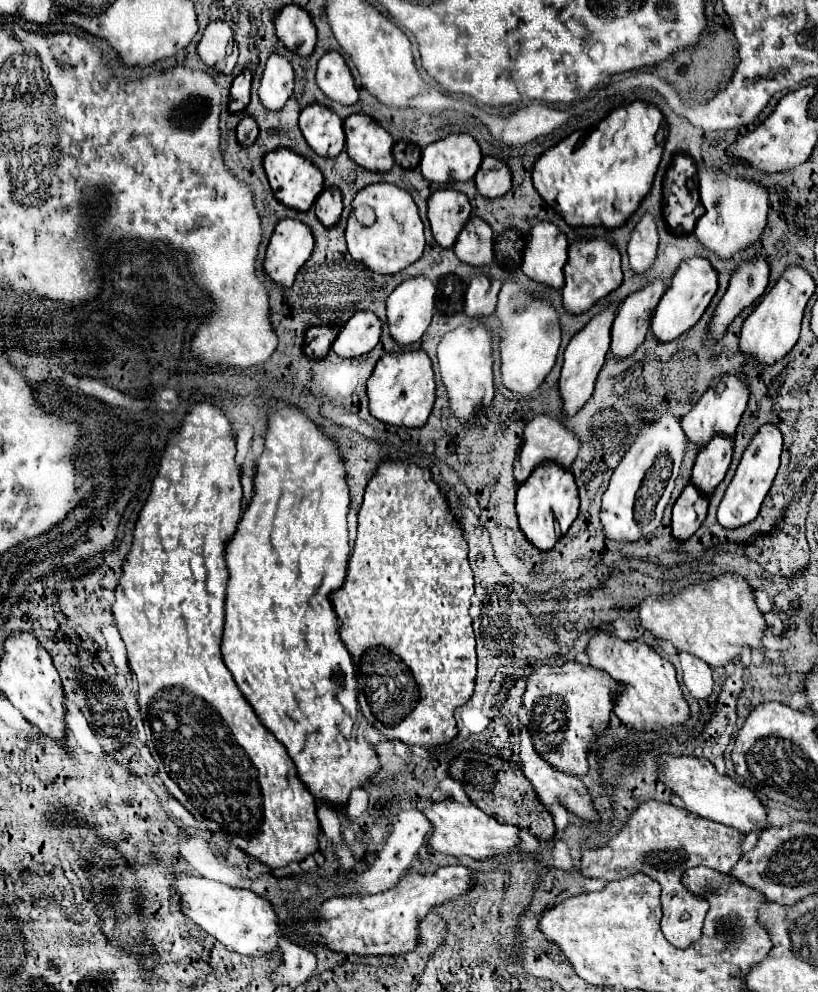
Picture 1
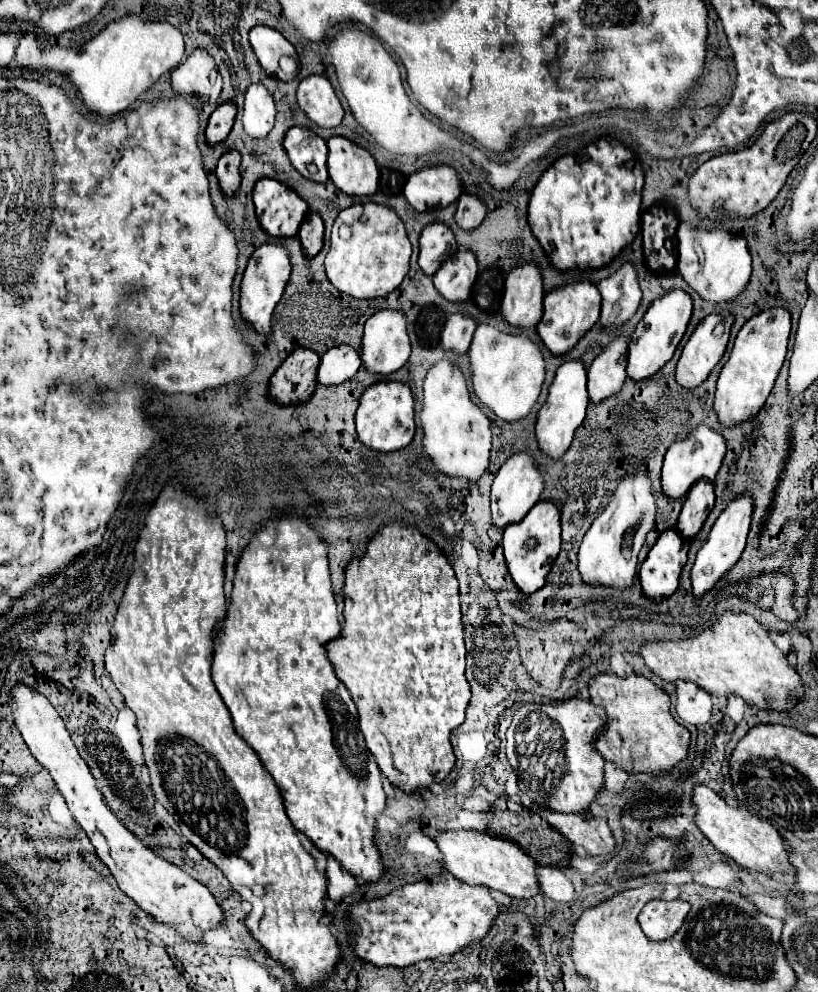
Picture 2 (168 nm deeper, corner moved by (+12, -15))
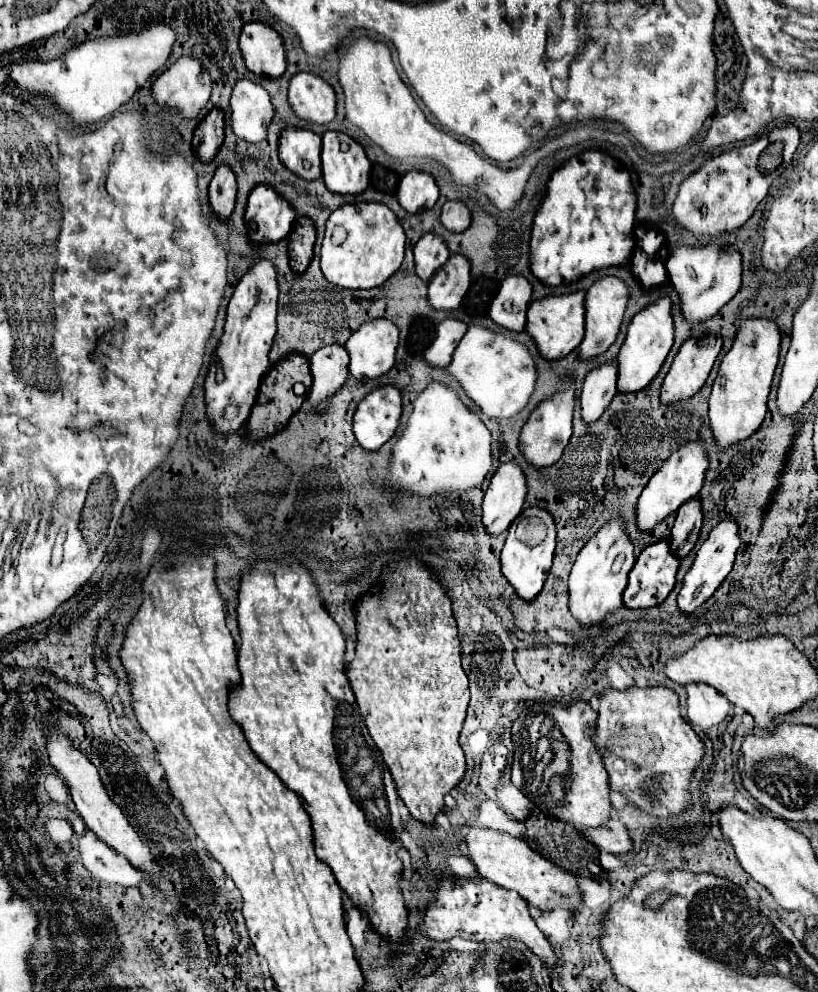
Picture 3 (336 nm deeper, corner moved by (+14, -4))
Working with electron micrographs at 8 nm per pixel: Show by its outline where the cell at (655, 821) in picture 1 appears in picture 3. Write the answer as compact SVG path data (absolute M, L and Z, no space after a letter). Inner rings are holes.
M667 889L657 890L657 892L653 892L653 894L649 894L647 898L645 898L645 908L661 908L667 900L669 900L669 891Z

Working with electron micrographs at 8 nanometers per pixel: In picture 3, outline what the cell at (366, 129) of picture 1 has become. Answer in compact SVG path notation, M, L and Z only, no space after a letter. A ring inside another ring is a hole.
M343 132L323 134L323 180L331 192L361 194L369 186L371 162L359 142Z

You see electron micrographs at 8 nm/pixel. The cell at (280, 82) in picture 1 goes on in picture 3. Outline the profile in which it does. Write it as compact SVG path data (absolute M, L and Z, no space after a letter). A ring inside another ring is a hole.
M239 80L231 96L231 128L247 142L261 142L273 118L269 92L251 80Z

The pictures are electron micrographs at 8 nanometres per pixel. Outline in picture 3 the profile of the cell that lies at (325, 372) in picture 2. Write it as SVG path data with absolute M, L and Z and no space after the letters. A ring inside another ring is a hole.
M329 344L319 348L311 358L313 386L309 390L309 402L319 404L345 384L349 374L349 352L341 344Z

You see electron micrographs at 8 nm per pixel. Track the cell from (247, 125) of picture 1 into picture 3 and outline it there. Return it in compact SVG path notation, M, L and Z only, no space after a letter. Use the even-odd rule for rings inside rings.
M221 164L215 170L215 176L209 184L209 202L211 208L221 216L221 218L229 218L233 208L235 208L235 196L237 196L237 180L235 180L235 172L231 170L231 166Z

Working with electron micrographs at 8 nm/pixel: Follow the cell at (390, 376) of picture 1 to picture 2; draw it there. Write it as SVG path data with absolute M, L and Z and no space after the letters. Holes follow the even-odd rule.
M387 381L387 383L375 383L369 389L365 389L359 409L355 415L357 421L357 437L359 441L375 451L391 453L407 447L415 435L415 419L413 419L413 395L407 383Z

